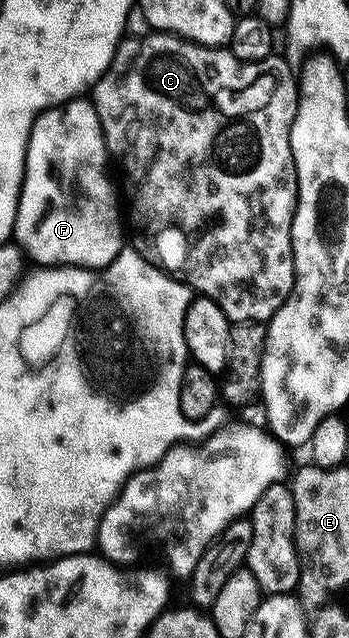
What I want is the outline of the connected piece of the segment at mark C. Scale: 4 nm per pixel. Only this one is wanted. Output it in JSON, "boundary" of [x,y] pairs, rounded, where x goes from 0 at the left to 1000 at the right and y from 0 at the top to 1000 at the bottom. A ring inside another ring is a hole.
{"boundary":[[[436,50],[401,60],[364,56],[344,64],[312,107],[272,129],[266,158],[315,246],[327,252],[332,248],[352,260],[421,260],[410,324],[375,335],[390,370],[433,378],[404,386],[413,401],[510,442],[544,448],[562,462],[607,467],[659,505],[774,505],[794,483],[805,483],[814,470],[834,462],[845,444],[834,353],[845,343],[845,321],[857,318],[857,290],[834,230],[834,202],[857,168],[857,130],[831,96],[808,88],[779,88],[734,97],[693,97],[662,85],[659,77],[579,72],[570,66],[476,50]]]}

